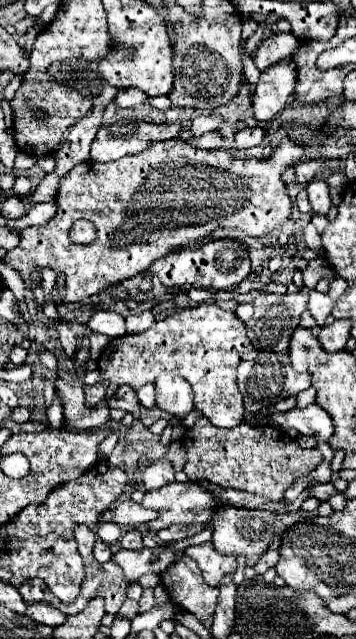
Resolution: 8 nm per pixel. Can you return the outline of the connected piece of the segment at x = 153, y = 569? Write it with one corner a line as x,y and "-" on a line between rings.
164,547
158,549
144,549
144,551
128,551
120,549
114,553
112,561
122,567
124,579
128,583
136,583
142,575
146,573
162,573
170,563
172,563
172,553
166,551

